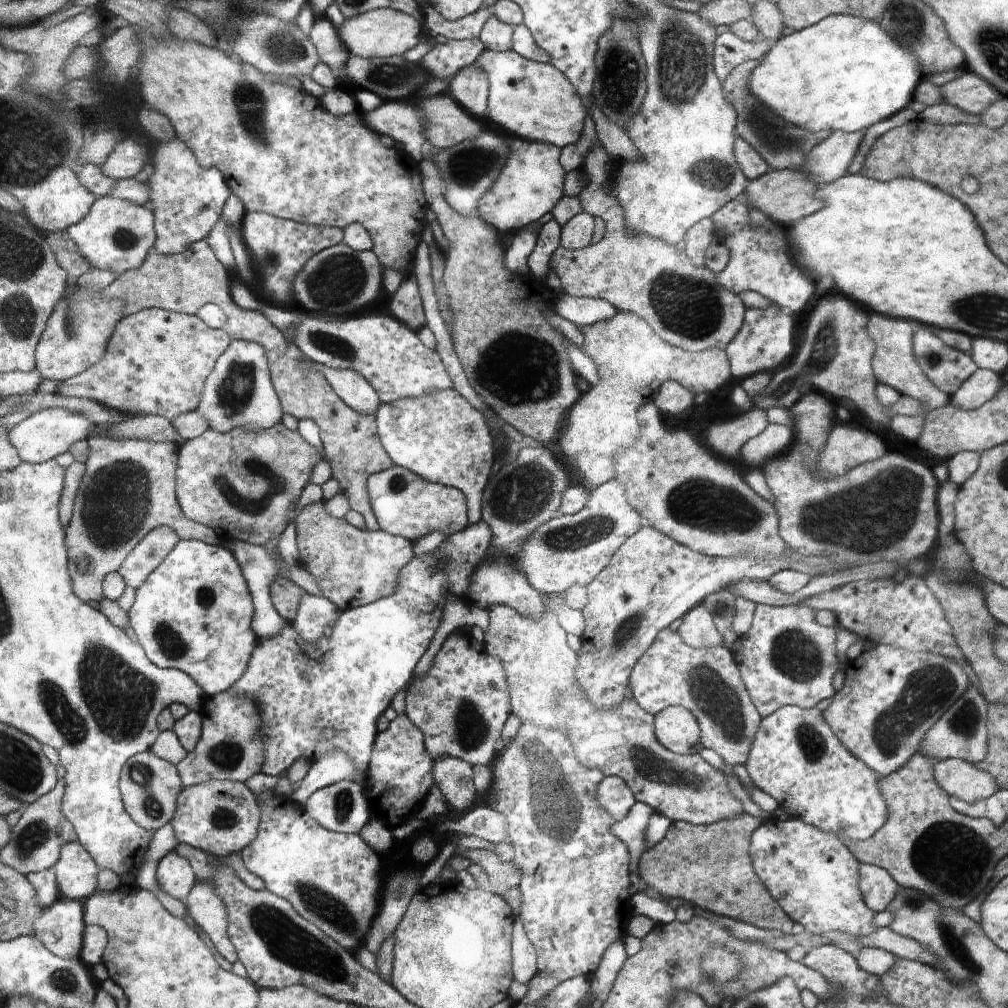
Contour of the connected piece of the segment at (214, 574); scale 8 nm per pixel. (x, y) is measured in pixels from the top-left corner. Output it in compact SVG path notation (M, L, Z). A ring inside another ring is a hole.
M182 539L174 552L150 575L146 584L137 589L137 601L129 613L131 614L131 626L135 630L139 642L147 650L152 662L165 669L180 669L191 674L206 689L208 695L230 691L232 686L246 672L250 658L259 646L260 637L254 634L251 629L251 616L253 613L251 594L242 576L240 565L236 562L236 555L226 546L225 541L220 545L211 545L198 539Z

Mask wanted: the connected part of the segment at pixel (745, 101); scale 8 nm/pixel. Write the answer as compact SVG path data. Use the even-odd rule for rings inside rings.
M747 60L721 80L726 99L734 107L737 114L736 134L738 138L743 138L760 152L770 170L781 171L782 169L804 166L804 162L808 162L808 154L811 153L811 150L826 140L832 132L818 131L812 133L796 128L796 126L791 125L791 122L785 121L773 108L765 105L764 101L755 97L751 92L749 82L751 74L754 73L759 64L759 60Z

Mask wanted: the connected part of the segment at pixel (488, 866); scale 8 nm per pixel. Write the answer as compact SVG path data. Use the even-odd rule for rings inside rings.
M474 849L466 854L487 872L490 890L496 895L502 896L521 881L521 870L513 865L513 861L503 863L495 851Z

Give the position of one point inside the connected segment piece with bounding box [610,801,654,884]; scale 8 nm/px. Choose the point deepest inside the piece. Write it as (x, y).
(631, 829)

